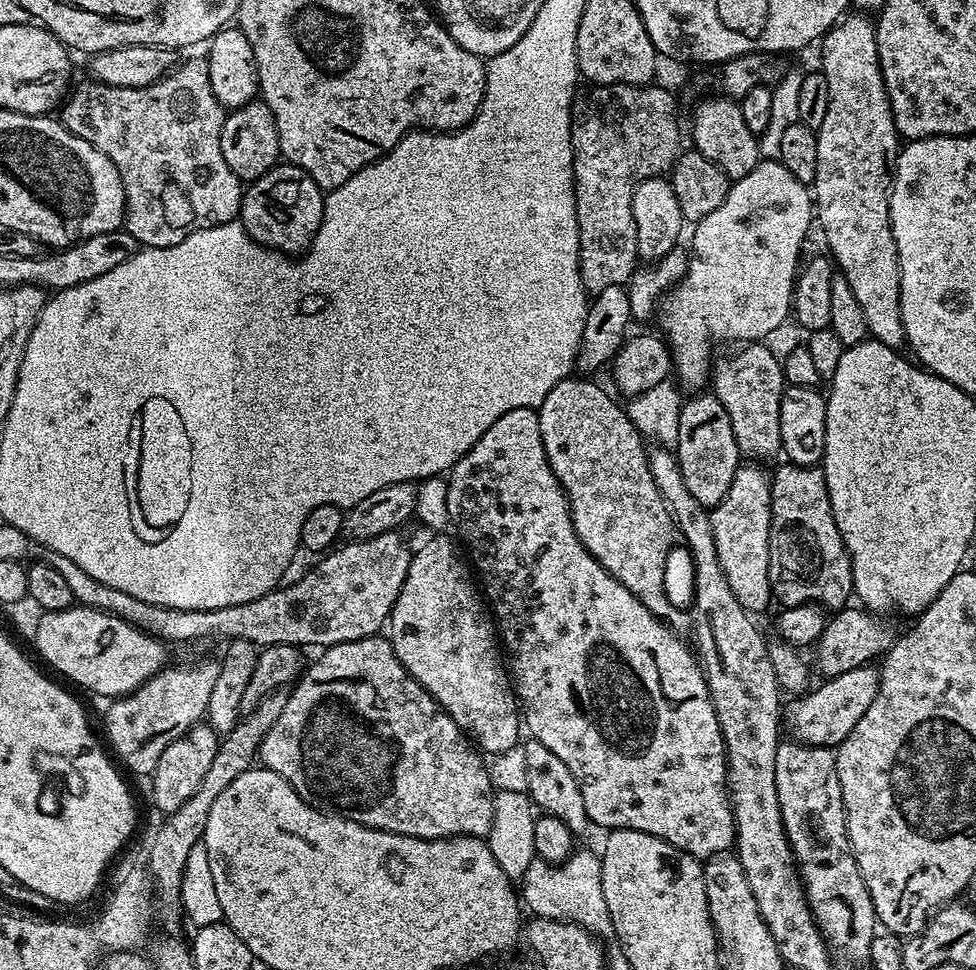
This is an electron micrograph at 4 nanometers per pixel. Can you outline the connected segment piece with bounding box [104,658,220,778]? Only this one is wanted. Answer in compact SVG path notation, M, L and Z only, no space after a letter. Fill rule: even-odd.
M216 658L200 660L190 668L168 666L129 696L115 697L104 716L104 732L112 743L111 751L120 755L119 763L144 778L151 777L162 750L207 717L210 694L219 673L220 662Z

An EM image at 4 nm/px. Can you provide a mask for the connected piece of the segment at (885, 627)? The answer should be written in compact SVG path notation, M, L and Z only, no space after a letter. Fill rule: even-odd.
M845 606L835 613L836 616L827 621L820 635L820 639L814 645L816 660L824 671L825 677L846 674L846 670L854 670L871 665L877 658L892 649L896 641L898 629L891 624L891 619L883 615L869 612L863 607Z

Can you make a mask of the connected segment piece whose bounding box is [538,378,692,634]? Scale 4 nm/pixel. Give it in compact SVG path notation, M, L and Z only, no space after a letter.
M576 379L560 380L558 386L546 394L538 409L542 446L546 450L550 470L554 470L556 480L568 499L574 530L589 554L618 582L622 582L622 586L626 586L626 590L630 590L646 610L650 610L673 632L687 633L692 627L692 613L675 608L664 585L664 567L668 564L668 551L672 548L674 521L654 482L654 474L650 474L646 441L627 411L608 397L606 389L599 388L592 381L595 379Z

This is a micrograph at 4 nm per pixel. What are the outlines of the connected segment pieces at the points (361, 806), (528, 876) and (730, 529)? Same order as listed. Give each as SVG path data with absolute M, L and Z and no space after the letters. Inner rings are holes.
M377 634L354 642L325 647L321 651L324 653L309 668L307 665L303 669L298 683L288 692L286 710L282 710L278 722L270 726L266 738L260 744L259 763L265 768L274 770L274 774L286 778L286 782L290 782L290 786L294 786L296 793L310 806L327 810L337 816L345 816L347 820L353 820L362 826L386 830L399 836L417 836L419 840L446 840L450 836L487 837L494 814L494 785L489 765L487 763L484 765L485 757L457 726L454 718L446 714L444 707L405 670L402 662L398 662L398 654L394 654L391 639L384 637L383 640L382 637L383 635Z
M577 849L563 865L532 863L520 882L520 898L531 915L545 920L570 921L604 942L615 939L613 920L602 893L601 862L597 853Z
M745 463L734 474L726 498L717 508L711 509L714 546L718 550L718 562L734 598L749 614L757 614L774 597L768 571L770 570L770 510L772 509L772 486L769 473L755 463Z

